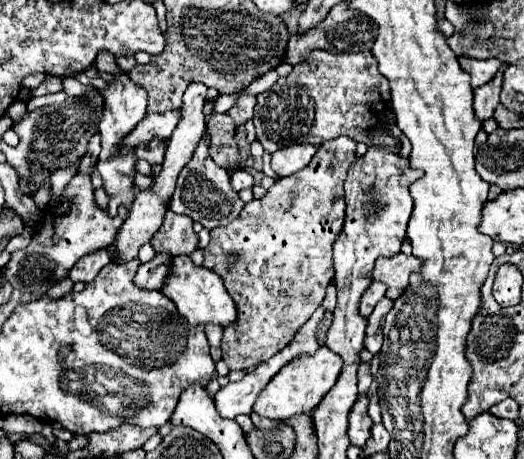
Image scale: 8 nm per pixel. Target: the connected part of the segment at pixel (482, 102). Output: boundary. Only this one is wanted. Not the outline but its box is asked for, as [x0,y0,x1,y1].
[475,65,507,121]

